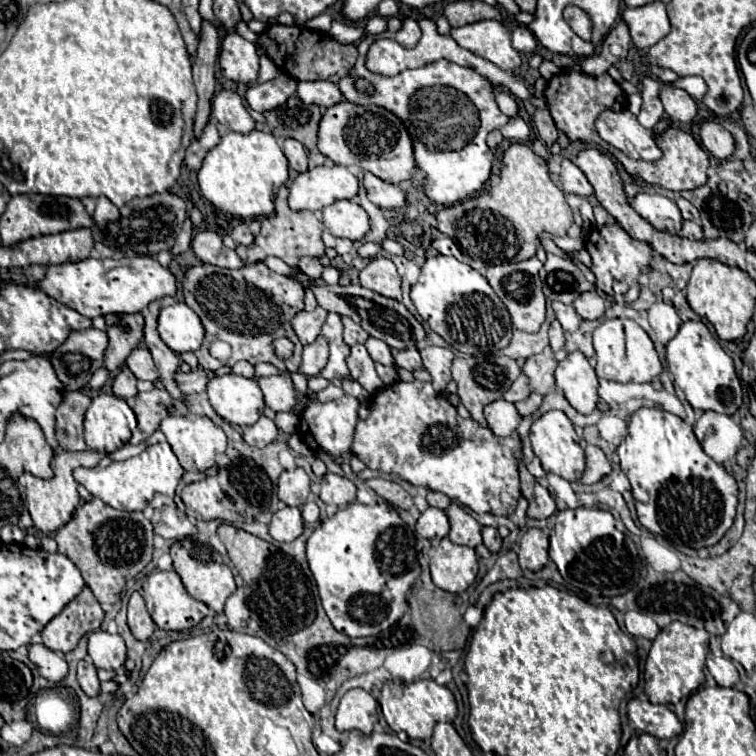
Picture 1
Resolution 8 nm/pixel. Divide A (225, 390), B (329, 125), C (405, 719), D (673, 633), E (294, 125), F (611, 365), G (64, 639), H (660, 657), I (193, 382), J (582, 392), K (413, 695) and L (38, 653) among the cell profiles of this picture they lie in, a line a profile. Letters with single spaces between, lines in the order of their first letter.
A
B
C K
D H
E
F
G
I
J
L

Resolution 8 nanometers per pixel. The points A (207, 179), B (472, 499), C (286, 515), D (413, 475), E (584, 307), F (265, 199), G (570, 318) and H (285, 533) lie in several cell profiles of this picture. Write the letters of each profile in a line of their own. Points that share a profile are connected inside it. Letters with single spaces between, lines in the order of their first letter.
A F
B D
C H
E
G

